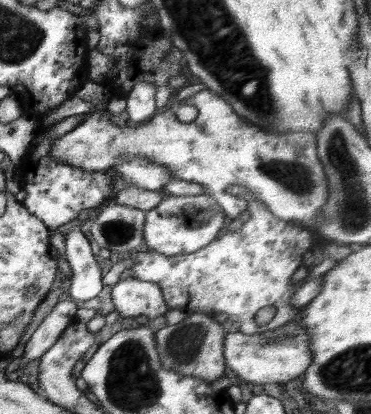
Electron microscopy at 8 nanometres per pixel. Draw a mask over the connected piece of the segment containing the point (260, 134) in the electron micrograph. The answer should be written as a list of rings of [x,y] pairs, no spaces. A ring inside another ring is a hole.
[[[108,88],[104,90],[106,104],[93,110],[87,117],[65,135],[57,137],[51,143],[51,159],[61,162],[64,166],[79,168],[86,172],[107,171],[121,156],[145,156],[156,164],[167,168],[175,177],[199,183],[203,186],[205,195],[211,195],[223,214],[232,219],[239,217],[247,209],[247,199],[233,195],[227,188],[243,186],[252,193],[256,200],[261,200],[271,214],[284,221],[289,221],[309,230],[315,229],[323,204],[329,196],[327,175],[318,158],[318,142],[315,131],[277,133],[277,131],[261,130],[259,126],[247,122],[233,111],[231,104],[222,100],[210,89],[197,92],[194,96],[183,100],[185,105],[197,107],[198,115],[192,122],[183,123],[174,116],[174,108],[159,114],[139,125],[127,124],[120,127],[110,120],[106,106],[111,100]]]

